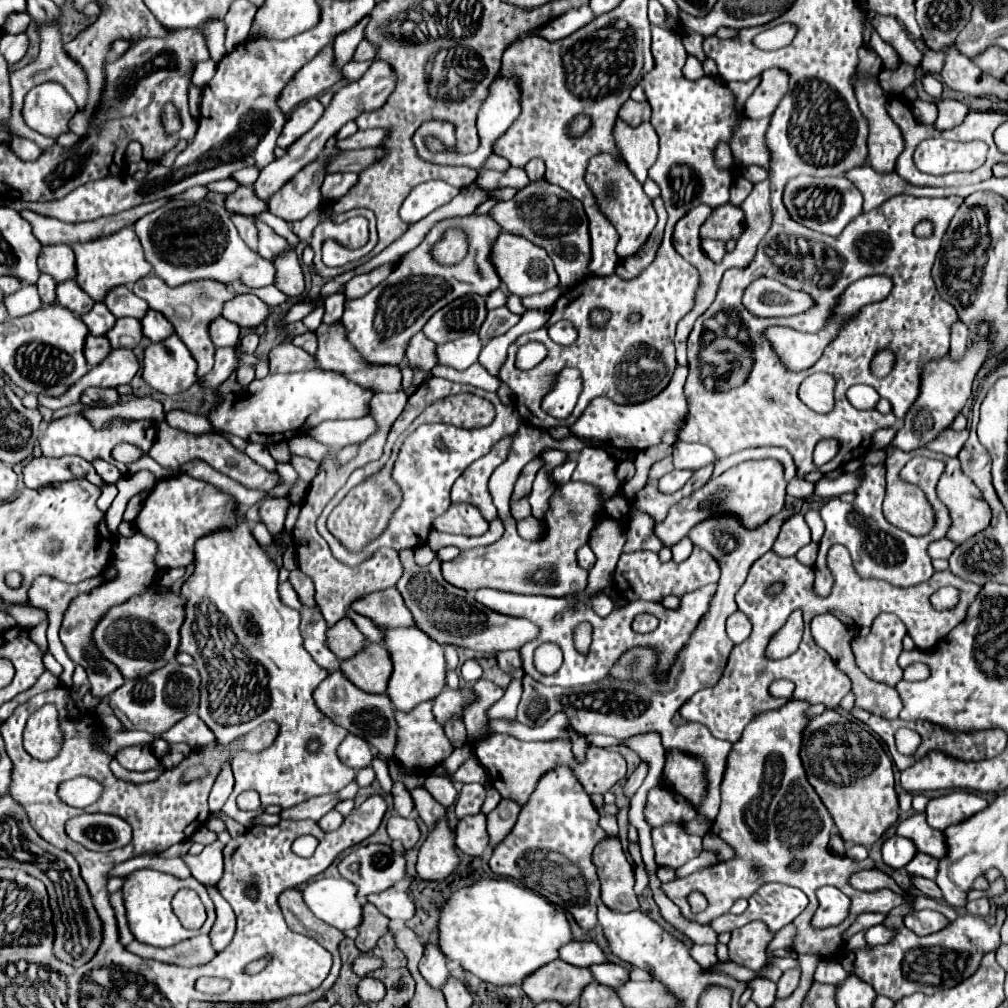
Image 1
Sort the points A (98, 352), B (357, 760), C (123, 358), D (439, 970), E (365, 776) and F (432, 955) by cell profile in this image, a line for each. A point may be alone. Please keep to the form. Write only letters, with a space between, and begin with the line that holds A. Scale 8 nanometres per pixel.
A
B
C
D F
E

